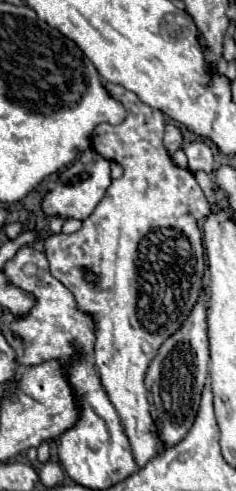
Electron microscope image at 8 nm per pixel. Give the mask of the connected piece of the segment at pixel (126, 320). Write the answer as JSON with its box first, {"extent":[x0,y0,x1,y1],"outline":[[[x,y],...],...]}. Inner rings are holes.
{"extent":[44,82,210,466],"outline":[[[104,82],[104,88],[108,90],[108,94],[110,94],[114,100],[118,100],[118,102],[124,106],[126,118],[124,118],[124,122],[118,124],[118,126],[108,126],[108,124],[96,126],[94,132],[92,132],[92,148],[94,148],[100,156],[104,156],[106,160],[118,162],[118,164],[124,168],[124,174],[122,174],[122,178],[112,180],[112,184],[110,184],[110,188],[106,190],[104,198],[100,200],[100,204],[98,204],[96,210],[92,212],[92,216],[88,216],[88,218],[82,222],[82,228],[80,228],[78,232],[74,232],[74,234],[50,234],[50,236],[46,236],[46,240],[44,240],[44,254],[46,254],[48,262],[50,262],[50,272],[52,272],[52,276],[54,276],[56,280],[60,280],[60,282],[74,294],[74,300],[76,300],[78,308],[80,308],[84,314],[88,314],[88,316],[92,318],[92,322],[94,322],[94,334],[96,334],[94,358],[92,358],[92,360],[94,360],[94,366],[96,366],[96,370],[98,370],[98,374],[100,374],[102,386],[104,386],[104,390],[106,390],[106,394],[108,394],[112,406],[116,408],[118,416],[120,416],[122,422],[124,422],[126,436],[130,438],[130,446],[132,446],[134,460],[136,460],[138,466],[144,466],[150,458],[154,458],[154,456],[158,454],[158,446],[156,446],[156,440],[154,440],[154,434],[152,434],[154,422],[152,422],[152,416],[150,416],[150,404],[148,404],[148,390],[146,390],[146,386],[144,386],[144,374],[146,374],[148,364],[150,364],[152,358],[156,356],[158,348],[162,346],[162,342],[180,330],[180,326],[182,326],[184,320],[190,316],[192,308],[196,306],[196,302],[198,302],[198,298],[200,298],[202,276],[204,276],[206,264],[204,264],[202,232],[200,232],[200,228],[198,228],[198,220],[200,220],[200,218],[206,218],[206,216],[210,214],[210,206],[208,206],[208,202],[206,202],[206,198],[204,198],[204,192],[202,192],[202,188],[198,186],[194,174],[192,174],[188,168],[176,166],[174,160],[170,158],[170,154],[166,152],[166,148],[164,148],[164,144],[162,144],[164,124],[166,124],[164,114],[162,114],[160,110],[154,110],[154,108],[142,104],[142,102],[136,98],[136,94],[124,90],[122,86]],[[82,268],[88,268],[88,270],[96,272],[96,274],[100,276],[100,282],[94,284],[94,286],[88,284],[88,282],[84,282],[84,278],[82,278]]]}

